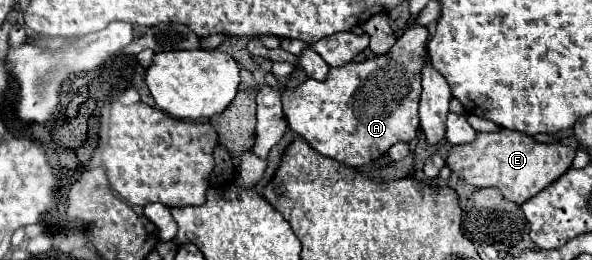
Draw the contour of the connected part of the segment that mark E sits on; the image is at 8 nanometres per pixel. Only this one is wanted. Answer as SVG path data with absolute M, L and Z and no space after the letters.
M501 128L499 132L477 132L477 138L473 142L453 146L445 164L467 184L475 188L499 188L505 200L521 206L545 190L545 186L553 184L561 174L565 174L573 158L575 150L569 146L541 144L527 134Z

